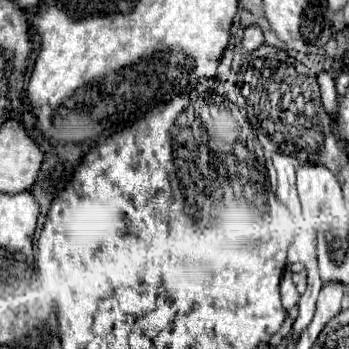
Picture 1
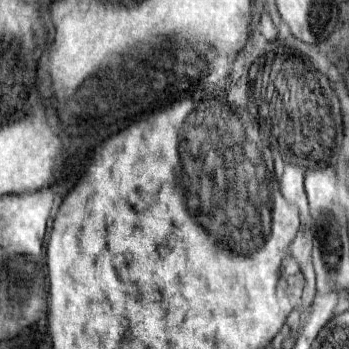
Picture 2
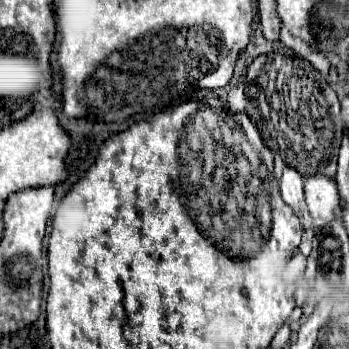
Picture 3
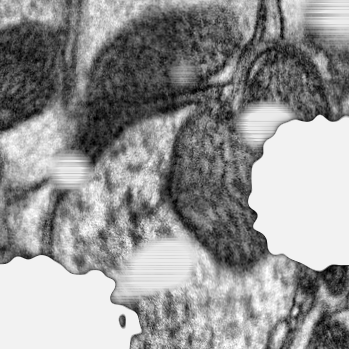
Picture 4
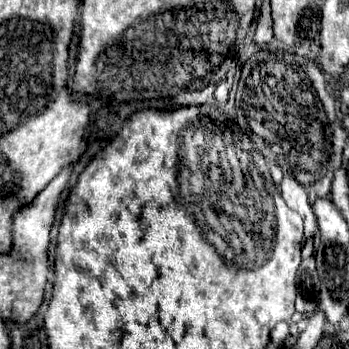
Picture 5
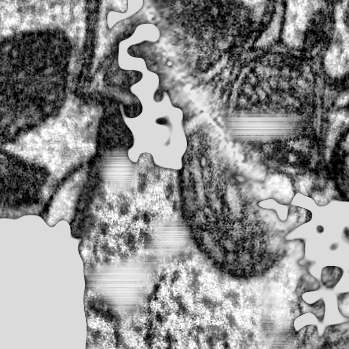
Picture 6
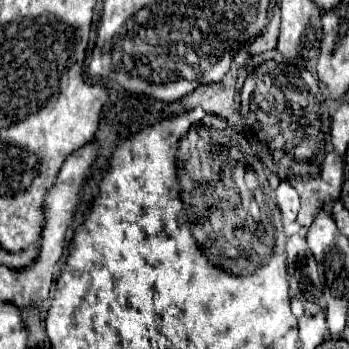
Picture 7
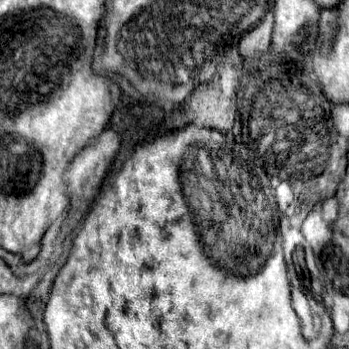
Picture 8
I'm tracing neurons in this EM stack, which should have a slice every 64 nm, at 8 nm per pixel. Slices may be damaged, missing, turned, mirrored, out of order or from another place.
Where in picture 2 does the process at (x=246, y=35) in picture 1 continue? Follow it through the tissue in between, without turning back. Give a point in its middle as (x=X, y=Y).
(x=269, y=31)

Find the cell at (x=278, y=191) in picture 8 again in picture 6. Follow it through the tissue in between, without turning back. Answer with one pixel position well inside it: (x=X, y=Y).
(x=279, y=186)

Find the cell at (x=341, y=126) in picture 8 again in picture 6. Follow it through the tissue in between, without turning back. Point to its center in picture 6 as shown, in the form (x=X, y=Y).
(x=340, y=121)

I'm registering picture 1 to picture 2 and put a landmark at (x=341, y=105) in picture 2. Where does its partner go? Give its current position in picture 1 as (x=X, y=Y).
(x=330, y=106)

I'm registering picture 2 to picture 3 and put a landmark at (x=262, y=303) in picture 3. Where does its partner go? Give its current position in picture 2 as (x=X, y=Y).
(x=262, y=303)

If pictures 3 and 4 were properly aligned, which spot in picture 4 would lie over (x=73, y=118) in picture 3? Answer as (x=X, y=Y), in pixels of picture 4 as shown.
(x=74, y=116)

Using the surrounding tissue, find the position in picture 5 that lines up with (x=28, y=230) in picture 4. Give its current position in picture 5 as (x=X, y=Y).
(x=25, y=235)

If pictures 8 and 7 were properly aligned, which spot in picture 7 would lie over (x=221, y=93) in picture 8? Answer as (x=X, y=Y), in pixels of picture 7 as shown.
(x=225, y=87)

